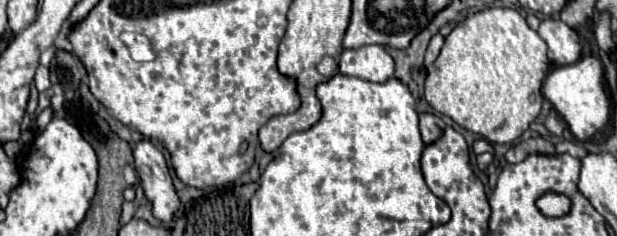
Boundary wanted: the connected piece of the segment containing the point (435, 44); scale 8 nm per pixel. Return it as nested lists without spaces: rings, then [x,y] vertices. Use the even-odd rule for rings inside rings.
[[[436,33],[436,35],[430,39],[430,43],[428,43],[428,51],[426,51],[426,59],[424,59],[424,65],[426,65],[426,67],[430,67],[430,65],[434,63],[434,59],[436,59],[438,53],[440,53],[442,43],[444,43],[444,37],[442,37],[440,33]]]

